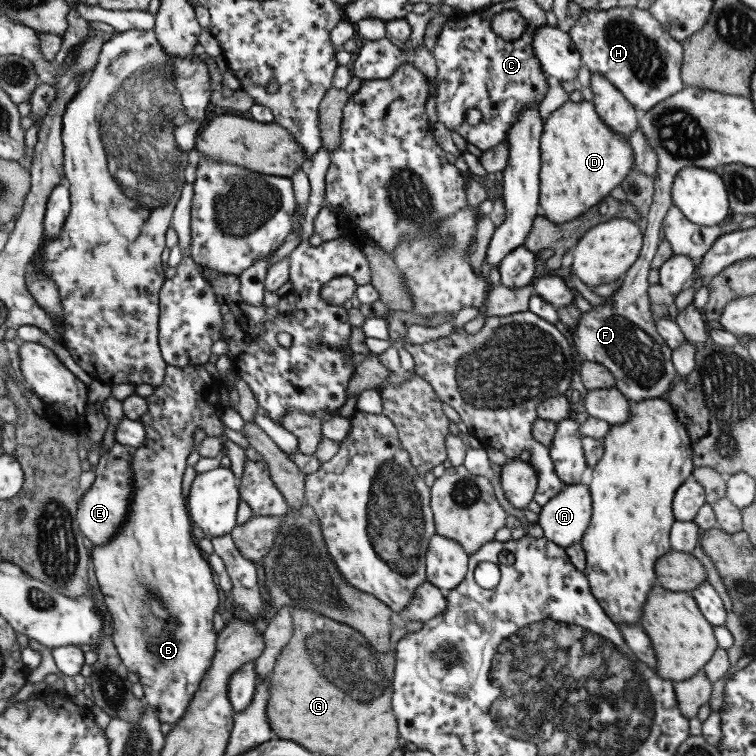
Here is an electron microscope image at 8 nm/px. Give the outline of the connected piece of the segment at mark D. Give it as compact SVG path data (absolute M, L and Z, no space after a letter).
M583 99L575 103L567 100L550 112L542 121L538 143L539 214L556 225L573 220L597 205L633 168L633 152L628 139L615 134L598 117L592 101Z

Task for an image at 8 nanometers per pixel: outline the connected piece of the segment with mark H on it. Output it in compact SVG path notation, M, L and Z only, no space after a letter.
M618 6L609 10L582 8L575 21L568 19L566 34L579 52L582 65L591 73L604 76L635 110L645 112L685 86L680 78L681 43L673 41L661 29L661 24L653 19L648 9Z

